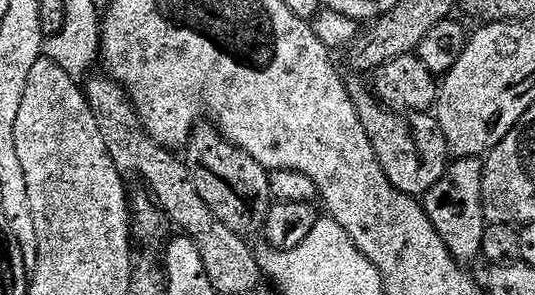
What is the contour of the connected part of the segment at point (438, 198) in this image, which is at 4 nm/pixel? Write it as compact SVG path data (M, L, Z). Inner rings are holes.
M458 158L450 162L445 176L423 196L423 206L431 225L435 225L439 237L442 237L444 244L460 263L468 263L467 261L475 257L477 259L481 252L487 226L481 200L482 170L483 163L480 158Z

